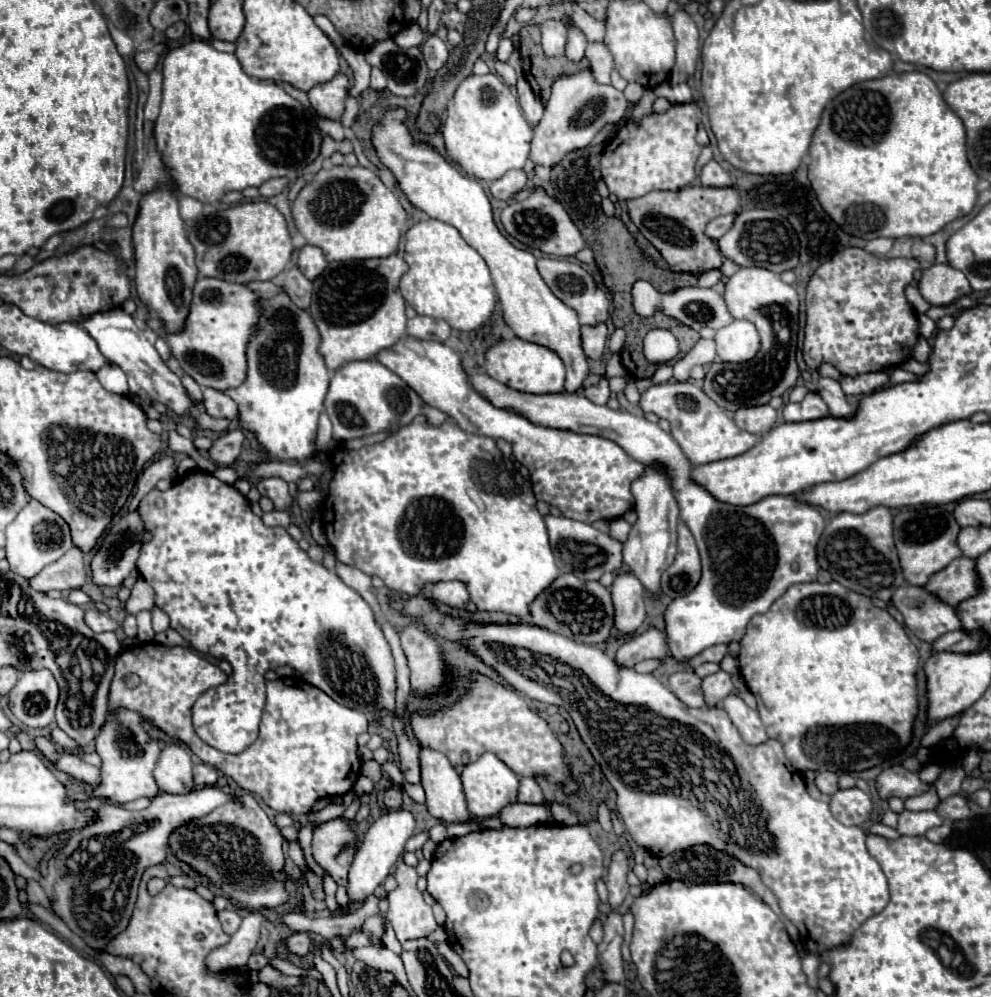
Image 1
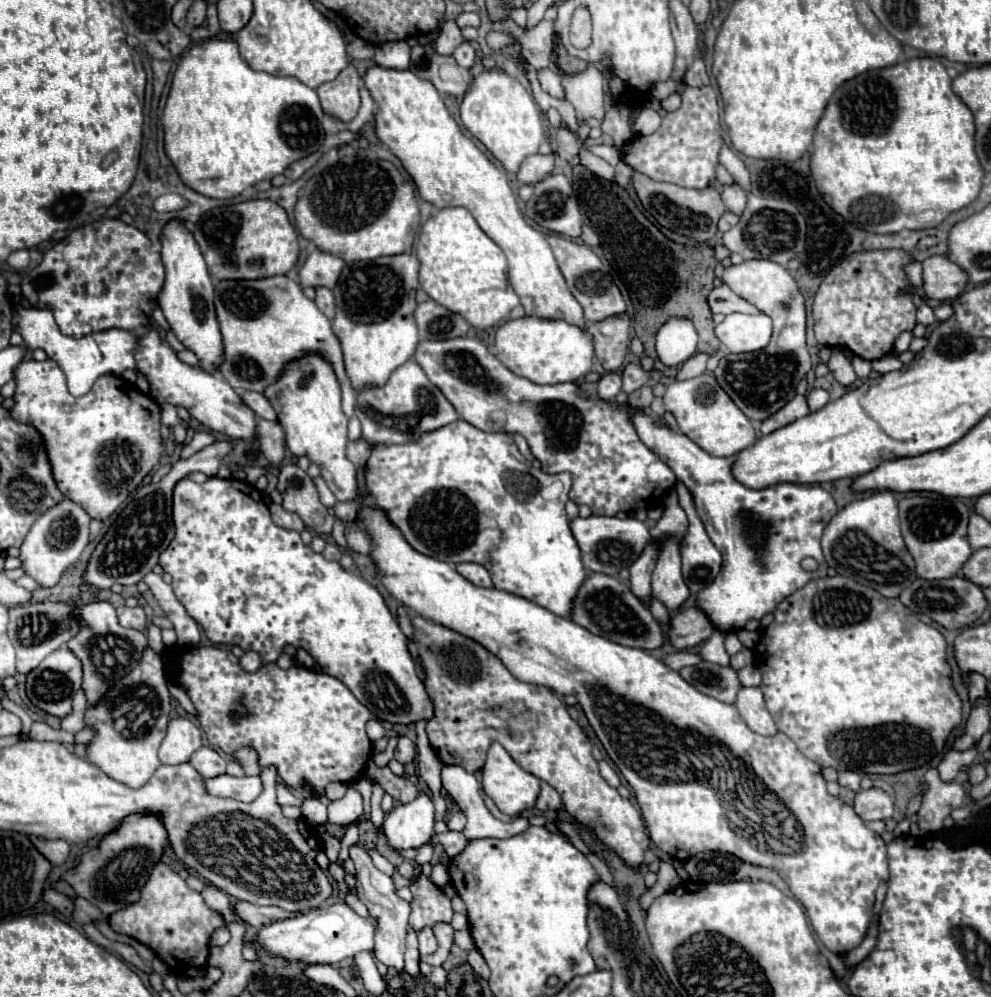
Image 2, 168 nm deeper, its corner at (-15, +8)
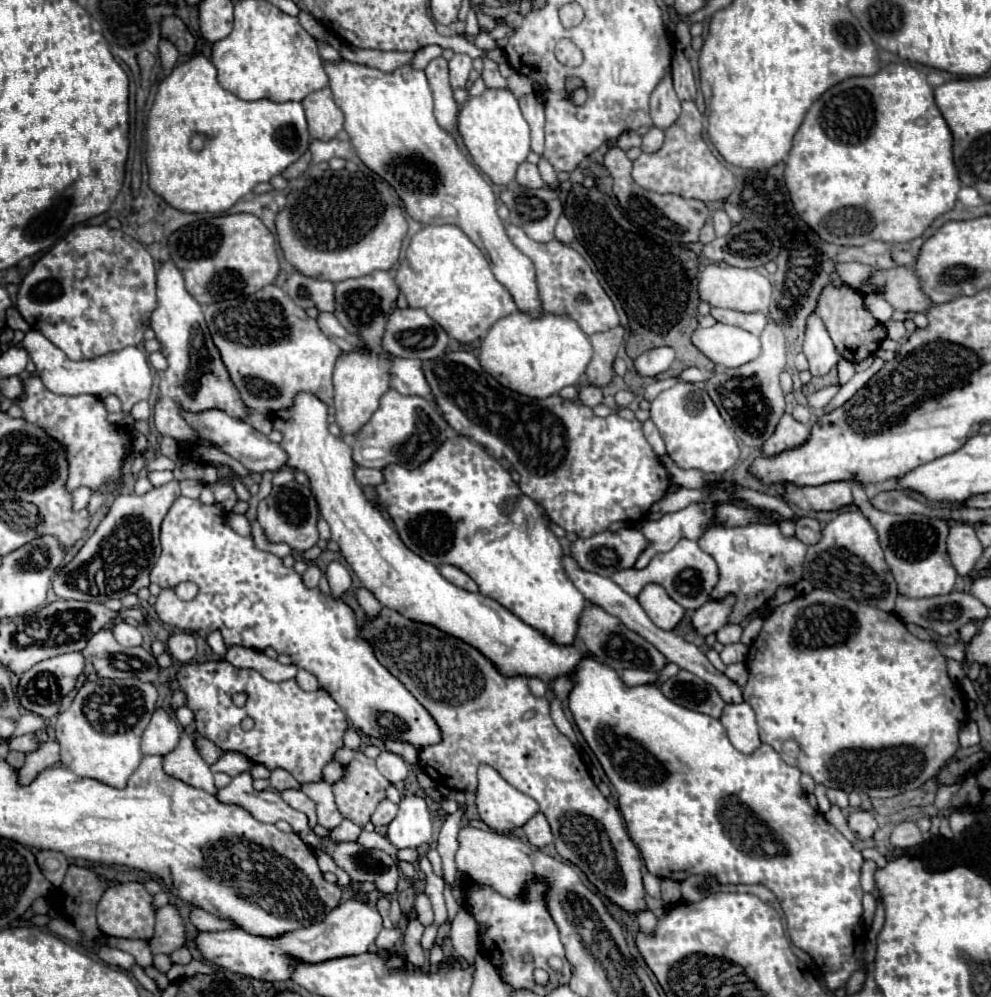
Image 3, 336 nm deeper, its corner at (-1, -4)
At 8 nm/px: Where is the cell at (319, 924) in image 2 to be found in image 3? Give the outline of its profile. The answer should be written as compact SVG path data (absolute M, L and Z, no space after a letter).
M351 898L341 902L337 910L331 910L325 916L325 922L317 926L307 926L305 930L295 930L293 934L285 934L285 938L277 938L277 942L269 942L269 938L257 938L245 934L241 928L219 930L219 932L199 932L193 940L203 954L203 958L215 966L227 968L237 974L245 974L257 980L289 980L289 970L293 962L325 962L325 958L341 958L345 954L363 954L375 942L377 934L383 928L383 918L379 910L365 902Z

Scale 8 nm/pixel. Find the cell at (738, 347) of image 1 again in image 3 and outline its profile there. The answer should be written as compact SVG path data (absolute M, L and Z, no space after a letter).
M715 324L711 328L697 328L691 342L715 364L725 368L737 368L757 358L761 342L757 336L737 326Z

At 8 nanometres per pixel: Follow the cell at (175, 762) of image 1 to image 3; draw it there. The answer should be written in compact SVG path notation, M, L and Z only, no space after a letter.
M157 708L147 730L141 736L141 752L165 756L169 750L173 750L173 746L177 746L179 734L179 724L165 710Z

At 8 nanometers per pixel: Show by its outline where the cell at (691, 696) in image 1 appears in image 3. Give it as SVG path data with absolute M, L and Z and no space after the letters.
M679 670L677 676L669 678L663 686L661 686L663 696L667 696L671 702L701 712L701 714L709 714L713 718L719 718L723 712L725 702L721 700L721 696L717 694L717 688L707 684L705 680L693 676L687 670Z

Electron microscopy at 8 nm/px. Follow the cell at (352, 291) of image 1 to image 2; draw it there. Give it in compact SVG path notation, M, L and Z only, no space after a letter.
M395 254L345 264L333 288L337 310L331 328L341 342L345 370L355 390L383 386L397 366L413 358L419 342L419 330L413 318L417 306L417 270L419 260L415 254Z

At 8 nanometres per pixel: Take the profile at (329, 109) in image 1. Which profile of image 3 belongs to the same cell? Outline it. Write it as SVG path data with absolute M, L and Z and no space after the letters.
M327 86L317 92L311 92L301 104L305 108L311 138L331 140L337 136L339 130L343 130L343 112L335 104Z

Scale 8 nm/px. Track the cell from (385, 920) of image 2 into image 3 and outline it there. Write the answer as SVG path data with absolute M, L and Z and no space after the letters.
M383 928L383 930L381 930L381 938L375 940L375 942L377 942L377 946L379 946L381 950L391 952L391 950L395 948L395 942L397 942L397 940L401 940L401 928L395 928L395 930Z

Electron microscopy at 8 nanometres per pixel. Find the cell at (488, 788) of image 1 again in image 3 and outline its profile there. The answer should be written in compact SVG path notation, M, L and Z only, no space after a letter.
M491 766L479 768L477 808L489 828L503 832L525 826L539 812L539 804L531 796L513 788Z

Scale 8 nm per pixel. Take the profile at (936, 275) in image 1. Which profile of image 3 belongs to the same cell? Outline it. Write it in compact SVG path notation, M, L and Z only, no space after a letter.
M911 268L875 270L865 284L869 284L899 312L925 312L931 306Z

